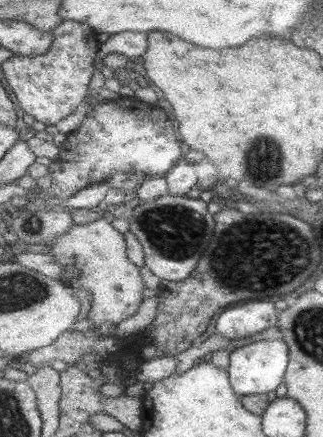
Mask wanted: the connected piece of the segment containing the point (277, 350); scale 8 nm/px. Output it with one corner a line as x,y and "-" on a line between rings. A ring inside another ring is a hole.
268,339
252,342
231,353
230,372
232,385
242,397
276,392
285,383
291,363
291,348
283,339

